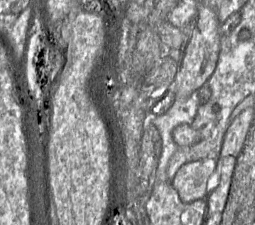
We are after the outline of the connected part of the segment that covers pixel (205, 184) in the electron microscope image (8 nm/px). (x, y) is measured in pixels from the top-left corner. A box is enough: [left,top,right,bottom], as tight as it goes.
[171,159,218,203]

